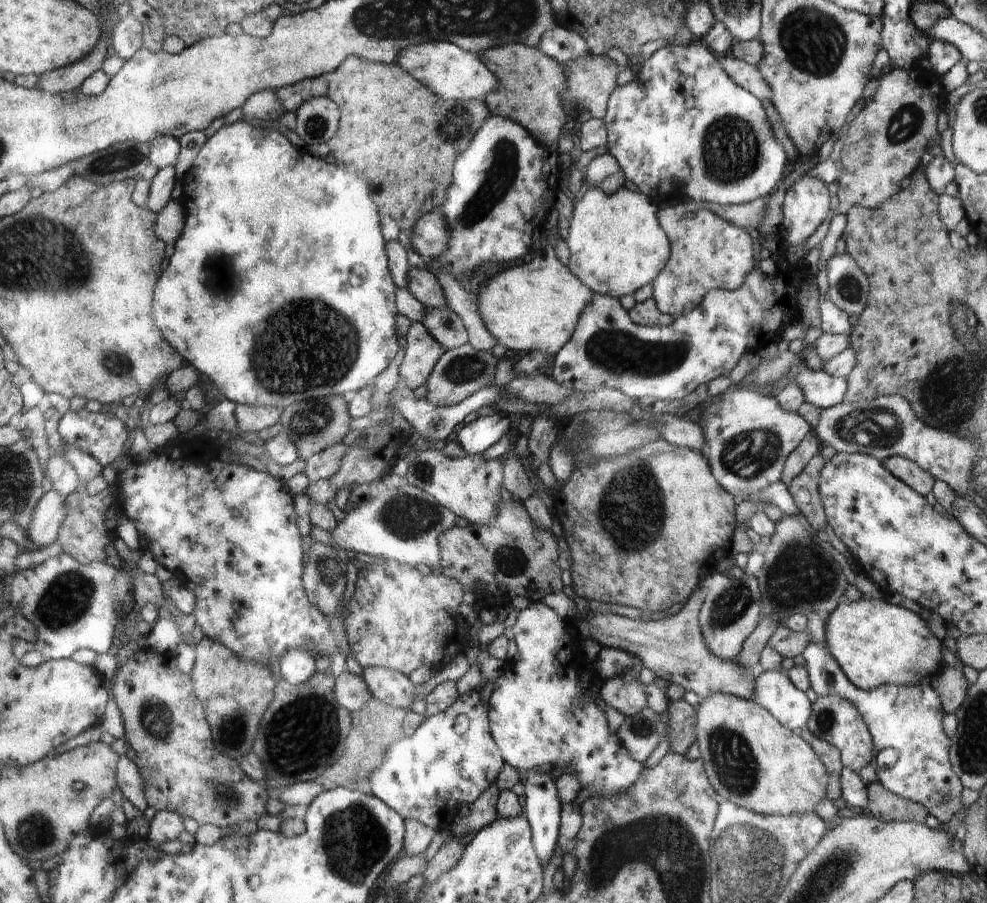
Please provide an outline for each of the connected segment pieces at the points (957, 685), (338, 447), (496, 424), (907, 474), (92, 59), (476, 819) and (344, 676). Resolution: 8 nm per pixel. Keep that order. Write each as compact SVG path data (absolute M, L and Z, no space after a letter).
M947 666L930 680L930 685L941 697L941 703L947 715L954 715L960 708L969 684L962 673L962 668Z
M342 442L325 448L312 459L307 460L304 474L307 476L310 483L319 481L320 479L328 481L337 473L340 468L343 453L347 451L348 446Z
M500 413L477 416L456 434L457 442L467 453L482 455L493 444L504 439L516 421L512 416Z
M896 455L881 460L881 463L885 465L898 480L909 485L910 488L915 489L918 493L921 493L922 496L930 494L930 491L936 486L936 480L929 472L926 472L921 465L908 460L906 457Z
M102 37L94 52L80 60L78 64L72 63L70 68L62 68L42 76L42 88L58 94L78 90L91 76L102 70L106 58L108 58L108 42Z
M497 783L486 788L480 798L476 799L474 804L469 806L470 813L468 816L458 817L458 820L454 821L454 826L451 828L452 836L459 839L463 837L471 838L481 828L500 818L497 811L499 793L500 790L497 787Z
M348 670L336 677L334 694L334 699L350 712L360 710L372 698L362 676Z

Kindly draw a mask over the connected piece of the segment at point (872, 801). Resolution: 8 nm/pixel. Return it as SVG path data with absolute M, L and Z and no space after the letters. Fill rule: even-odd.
M877 780L868 784L867 795L869 799L865 812L881 821L918 821L924 823L926 816L928 816L925 805L899 797Z

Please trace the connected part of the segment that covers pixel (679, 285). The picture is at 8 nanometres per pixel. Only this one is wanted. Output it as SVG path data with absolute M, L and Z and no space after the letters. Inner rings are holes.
M681 203L677 206L670 205L662 208L661 227L666 228L666 232L670 232L670 240L674 240L674 260L670 260L670 268L666 268L666 272L662 272L662 276L657 276L653 280L653 299L660 312L673 317L685 315L702 303L710 291L716 289L733 291L742 287L745 284L746 276L755 269L752 238L744 230L740 230L738 225L725 221L704 207L698 207L695 203Z

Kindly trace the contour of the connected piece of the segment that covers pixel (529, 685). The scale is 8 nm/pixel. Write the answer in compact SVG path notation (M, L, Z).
M536 601L527 609L519 612L516 624L513 626L514 640L516 641L518 647L518 654L514 659L504 660L505 663L504 666L502 666L502 672L495 680L493 692L489 700L489 715L493 739L497 740L498 748L501 748L502 756L505 757L505 761L520 773L540 769L542 767L547 767L552 770L552 768L561 768L561 766L564 767L566 772L568 770L567 767L572 766L572 768L576 770L574 774L577 776L577 781L580 781L582 790L588 786L590 796L610 796L611 794L625 791L630 784L633 784L643 771L642 764L635 761L633 757L629 755L629 752L626 750L625 745L622 744L622 741L619 739L617 734L612 736L612 732L608 730L606 716L600 712L598 705L590 699L588 692L589 688L586 689L584 697L580 696L580 686L578 686L578 684L580 684L580 674L586 670L586 666L590 664L590 661L586 659L586 654L582 651L582 640L574 636L572 632L568 632L566 627L568 626L564 626L564 624L562 624L562 618L560 618L560 616L558 616L558 614L556 614L556 612L554 612L554 610L552 610L549 606L546 606L543 601Z

